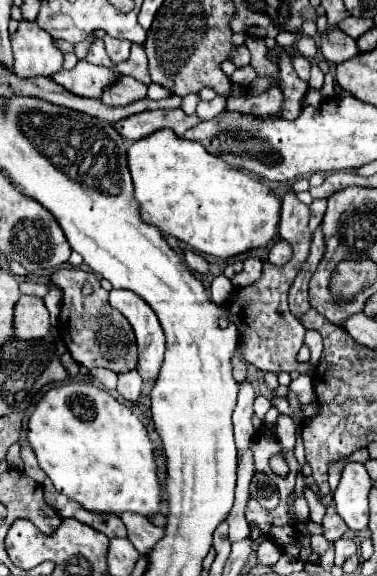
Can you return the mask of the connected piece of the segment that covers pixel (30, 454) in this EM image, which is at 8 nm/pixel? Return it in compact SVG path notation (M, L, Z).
M28 443L22 445L22 461L24 461L24 473L30 475L34 481L42 483L46 479L46 473L38 467L36 455L34 455L34 451L32 451L32 447Z

